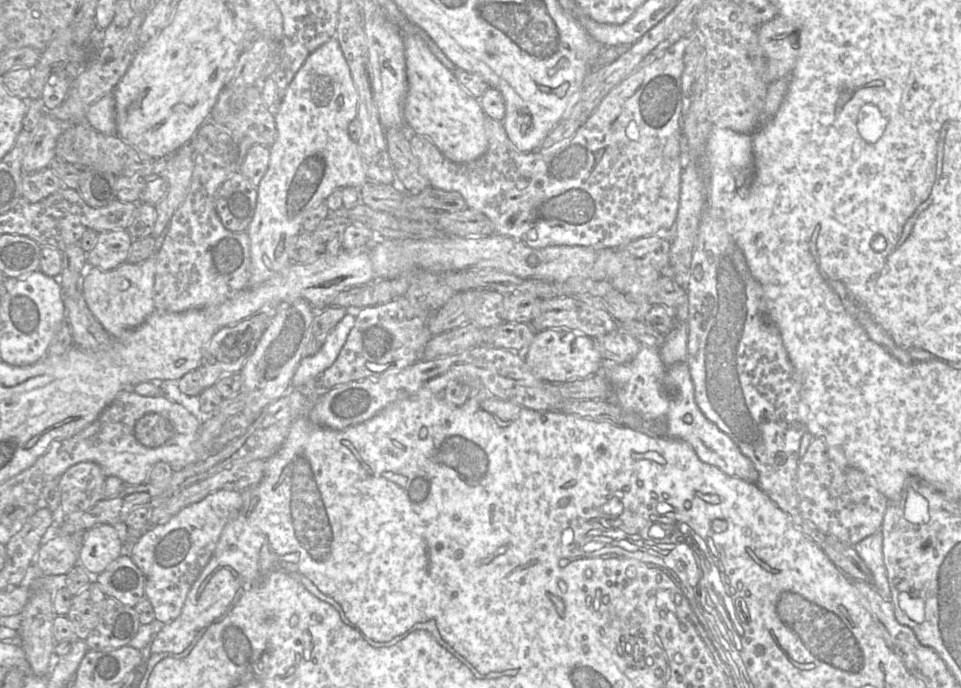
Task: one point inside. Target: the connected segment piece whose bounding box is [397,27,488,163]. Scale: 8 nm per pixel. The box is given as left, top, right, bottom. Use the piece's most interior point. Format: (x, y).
(436, 106)

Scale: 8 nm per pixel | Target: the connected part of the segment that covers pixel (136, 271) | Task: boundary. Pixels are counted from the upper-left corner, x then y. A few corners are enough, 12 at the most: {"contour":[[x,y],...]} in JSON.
{"contour":[[155,257],[93,267],[85,302],[119,338],[154,311]]}

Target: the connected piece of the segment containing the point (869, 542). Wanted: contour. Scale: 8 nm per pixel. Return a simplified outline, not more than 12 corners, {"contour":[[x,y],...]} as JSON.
{"contour":[[881,529],[853,546],[883,598],[891,591]]}

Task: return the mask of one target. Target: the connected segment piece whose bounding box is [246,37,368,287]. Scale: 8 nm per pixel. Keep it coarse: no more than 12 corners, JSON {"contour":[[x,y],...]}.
{"contour":[[338,40],[305,60],[247,228],[249,287],[286,272],[305,214],[367,182]]}

